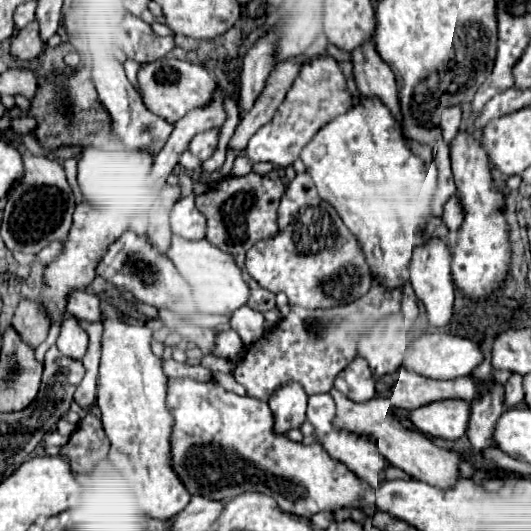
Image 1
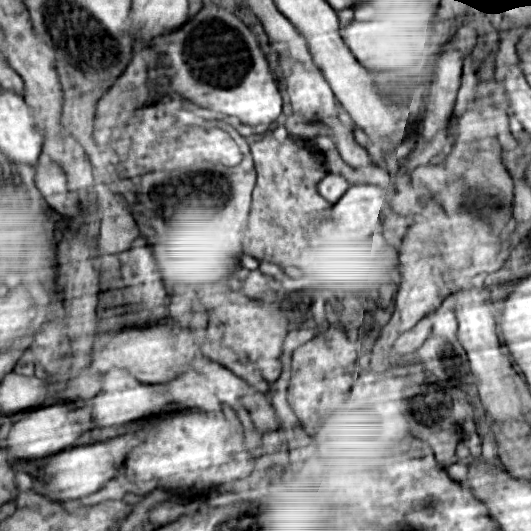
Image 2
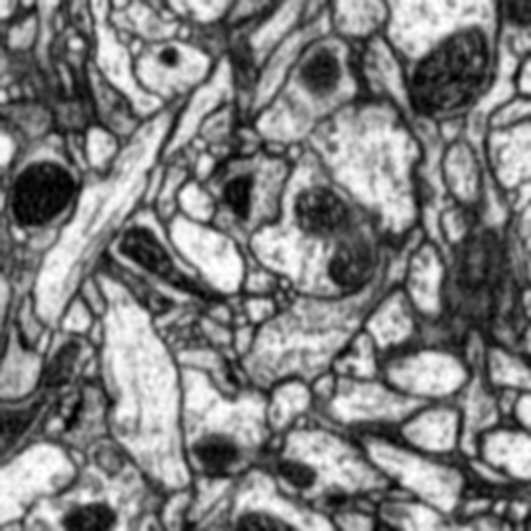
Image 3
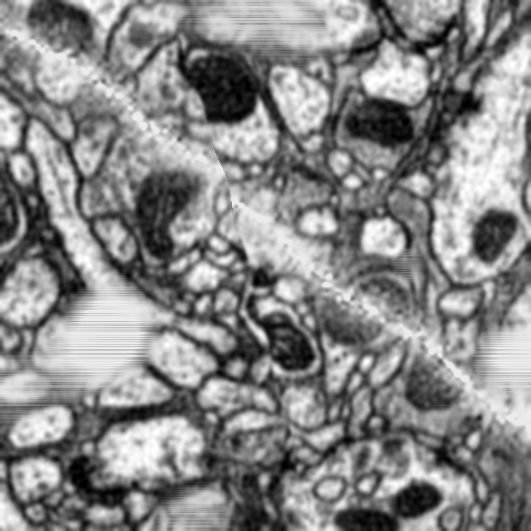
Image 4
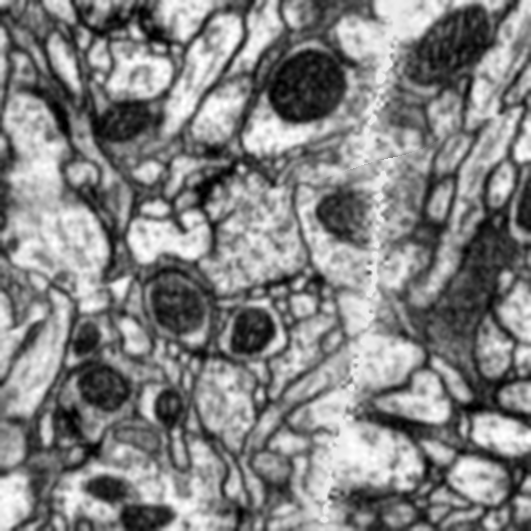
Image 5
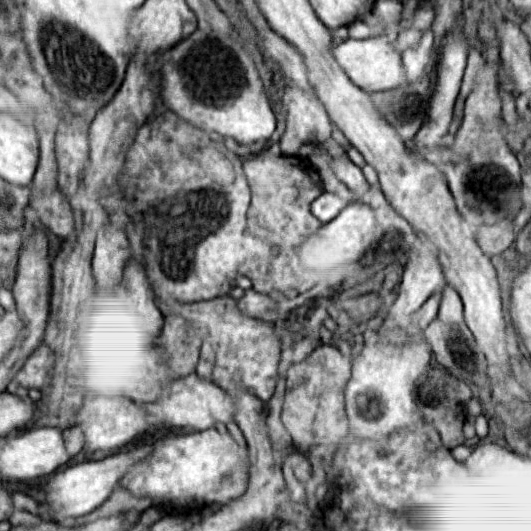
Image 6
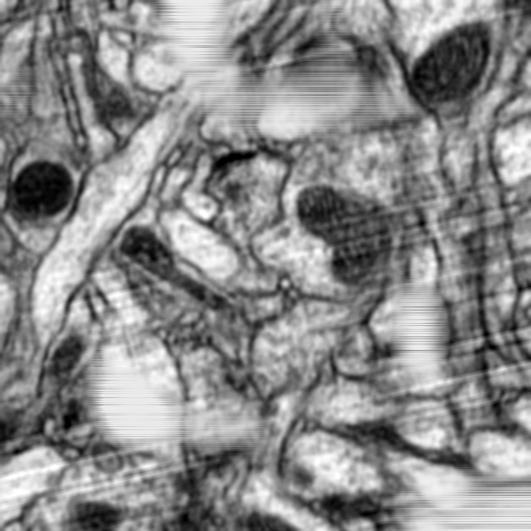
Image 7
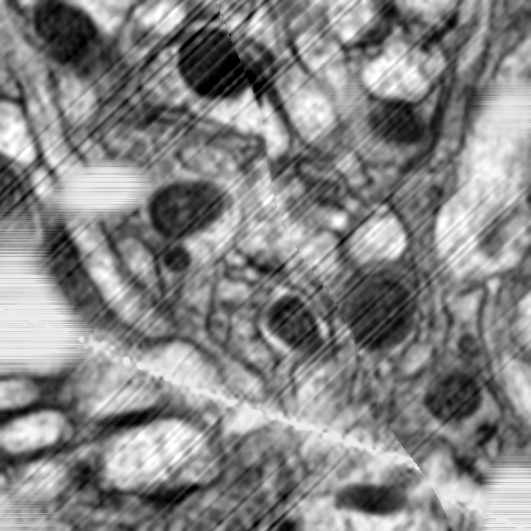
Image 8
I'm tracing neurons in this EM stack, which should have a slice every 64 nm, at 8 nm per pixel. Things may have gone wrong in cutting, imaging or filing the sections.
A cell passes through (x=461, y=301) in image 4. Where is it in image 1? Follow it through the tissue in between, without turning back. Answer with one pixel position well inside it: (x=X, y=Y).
(x=73, y=341)

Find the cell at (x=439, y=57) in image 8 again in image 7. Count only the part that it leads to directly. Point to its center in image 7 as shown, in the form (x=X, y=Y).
(x=123, y=37)

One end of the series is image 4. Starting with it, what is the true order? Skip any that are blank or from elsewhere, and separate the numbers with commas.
4, 8, 5, 2, 6, 7, 3, 1

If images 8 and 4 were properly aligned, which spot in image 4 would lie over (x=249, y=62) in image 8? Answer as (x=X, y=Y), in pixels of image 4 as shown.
(x=245, y=66)

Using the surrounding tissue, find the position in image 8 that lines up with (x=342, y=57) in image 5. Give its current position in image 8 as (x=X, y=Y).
(x=181, y=35)

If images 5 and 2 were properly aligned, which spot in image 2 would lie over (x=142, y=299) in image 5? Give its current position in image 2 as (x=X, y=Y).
(x=393, y=315)

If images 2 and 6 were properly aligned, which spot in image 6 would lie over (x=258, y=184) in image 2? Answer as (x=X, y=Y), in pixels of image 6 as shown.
(x=252, y=203)

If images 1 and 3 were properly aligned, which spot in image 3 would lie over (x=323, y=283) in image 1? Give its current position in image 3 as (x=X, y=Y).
(x=327, y=266)

